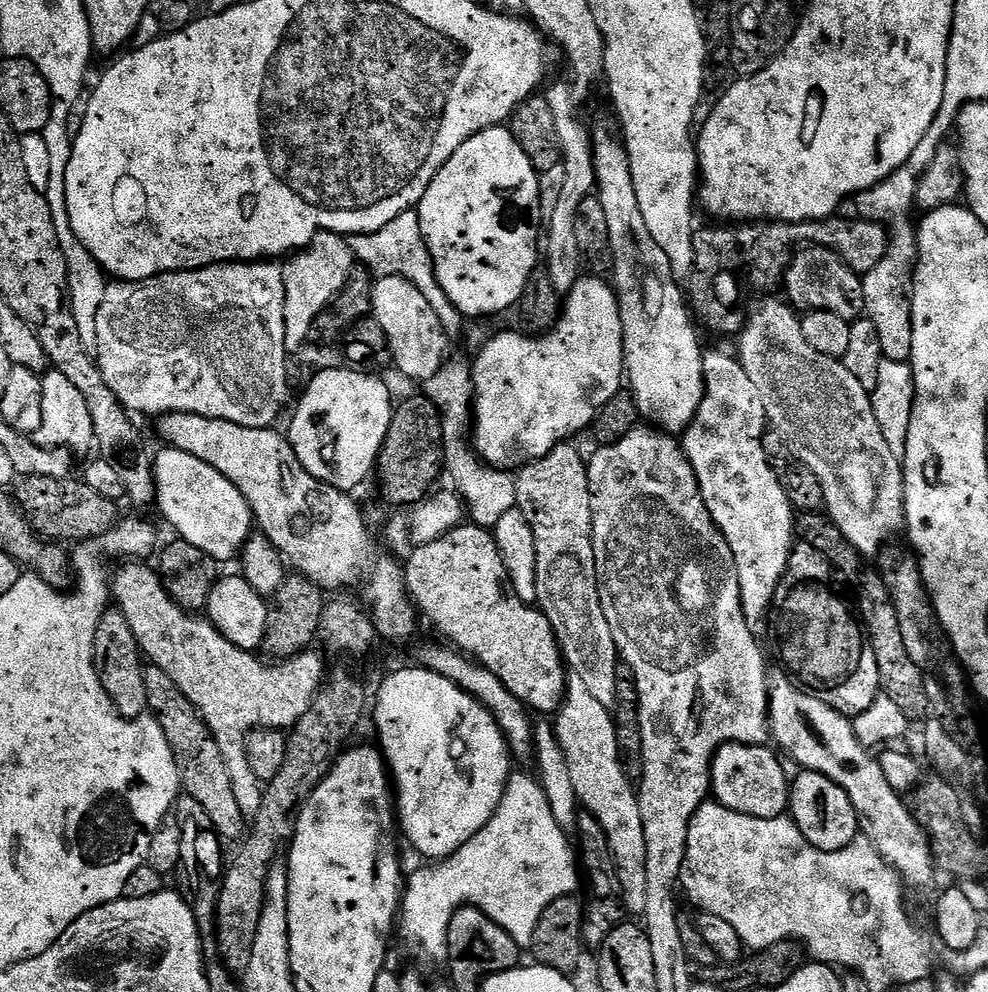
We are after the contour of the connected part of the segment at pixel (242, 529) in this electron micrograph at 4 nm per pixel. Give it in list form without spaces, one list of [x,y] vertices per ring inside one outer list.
[[[164,446],[161,449],[154,456],[158,512],[176,527],[175,535],[179,539],[190,542],[190,546],[198,546],[198,550],[210,554],[210,558],[218,562],[235,561],[254,532],[254,513],[246,498],[236,489],[234,482],[230,482],[214,466],[202,462],[202,458],[194,458],[194,454],[186,454],[177,448]]]

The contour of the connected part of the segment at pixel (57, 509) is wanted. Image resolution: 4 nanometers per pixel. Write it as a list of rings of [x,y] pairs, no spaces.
[[[27,477],[28,501],[23,501],[22,507],[32,527],[49,542],[65,542],[64,540],[76,540],[83,542],[98,536],[104,536],[110,529],[116,527],[121,519],[117,501],[110,498],[102,498],[102,494],[90,490],[83,479]]]

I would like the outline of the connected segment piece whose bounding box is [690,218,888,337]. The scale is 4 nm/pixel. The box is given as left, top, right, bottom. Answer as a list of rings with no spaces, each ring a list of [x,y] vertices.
[[[837,218],[827,220],[803,220],[800,224],[782,224],[779,222],[744,222],[739,226],[716,226],[713,232],[699,233],[695,241],[696,272],[694,285],[696,293],[691,293],[690,304],[697,321],[709,324],[716,332],[725,332],[735,337],[744,331],[746,304],[740,299],[744,292],[732,276],[720,276],[712,284],[712,264],[725,260],[728,264],[737,264],[742,271],[760,288],[772,288],[781,283],[792,261],[794,253],[805,247],[831,248],[849,264],[855,272],[861,274],[874,270],[882,260],[882,254],[888,249],[888,229],[882,224],[869,220],[842,221]]]

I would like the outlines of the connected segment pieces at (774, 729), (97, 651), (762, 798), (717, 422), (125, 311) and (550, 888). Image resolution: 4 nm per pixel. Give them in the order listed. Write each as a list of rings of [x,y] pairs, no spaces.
[[[776,670],[771,673],[768,681],[768,727],[774,744],[776,740],[775,747],[785,757],[788,755],[794,763],[801,764],[799,766],[801,769],[822,774],[833,780],[838,786],[842,786],[842,790],[850,798],[857,817],[860,819],[858,828],[863,839],[876,848],[876,853],[892,867],[893,872],[909,889],[911,889],[910,887],[924,888],[931,882],[934,865],[932,852],[928,848],[927,835],[917,823],[909,805],[905,801],[904,804],[900,801],[903,800],[901,793],[895,792],[890,786],[890,782],[886,782],[886,776],[882,774],[877,757],[869,749],[863,748],[859,744],[849,717],[835,712],[833,708],[826,706],[826,702],[818,702],[818,698],[801,692],[800,689],[793,686],[792,681],[784,675],[783,671]]]
[[[115,606],[105,610],[98,622],[98,630],[94,634],[94,654],[100,681],[106,694],[110,694],[116,709],[129,718],[145,715],[148,712],[144,677],[146,660],[134,638],[134,630],[130,630],[130,622],[126,620],[126,614]]]
[[[723,744],[712,758],[710,792],[715,803],[733,808],[738,814],[746,814],[750,818],[781,819],[790,808],[790,776],[784,773],[779,759],[781,757],[768,746]]]
[[[705,351],[704,397],[698,414],[682,434],[682,443],[686,458],[698,478],[706,510],[710,510],[710,518],[718,526],[734,554],[744,617],[757,634],[763,633],[763,628],[765,631],[772,599],[778,590],[780,579],[788,569],[788,559],[794,547],[794,509],[786,498],[786,490],[782,490],[777,469],[772,469],[768,452],[764,449],[764,428],[767,424],[768,411],[764,408],[762,394],[758,394],[754,382],[750,382],[739,359],[735,355],[727,356],[724,352]]]
[[[229,262],[211,264],[205,268],[195,268],[189,272],[164,272],[154,278],[145,280],[116,280],[109,283],[106,298],[102,298],[102,306],[96,319],[96,338],[94,356],[102,370],[102,378],[106,378],[106,386],[114,390],[118,402],[133,414],[145,412],[148,416],[159,418],[169,412],[193,412],[211,420],[234,422],[238,426],[251,428],[270,428],[277,422],[284,403],[288,400],[288,360],[290,354],[286,350],[286,286],[284,285],[284,269],[276,262]]]
[[[529,772],[509,775],[498,810],[466,846],[453,856],[424,866],[428,868],[418,869],[409,880],[407,877],[398,932],[422,955],[440,961],[447,957],[450,918],[465,906],[482,910],[516,944],[531,945],[542,910],[581,887],[573,841],[565,828],[558,826],[539,779]]]

